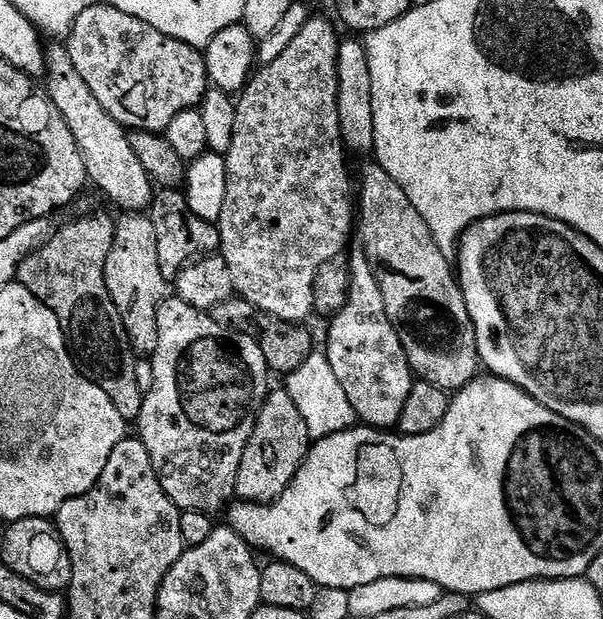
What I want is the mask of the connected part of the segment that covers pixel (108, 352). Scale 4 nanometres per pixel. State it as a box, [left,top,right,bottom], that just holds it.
[16,213,144,423]

